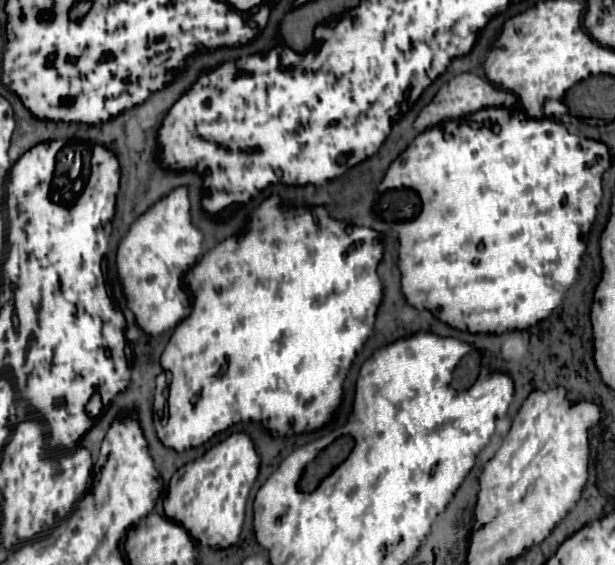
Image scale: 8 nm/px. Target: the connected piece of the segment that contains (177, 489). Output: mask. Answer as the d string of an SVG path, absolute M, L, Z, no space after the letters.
M235 432L223 442L207 450L199 460L179 468L163 498L165 516L185 526L195 542L211 548L227 548L239 540L245 504L251 492L251 486L259 474L261 458L255 450L255 442L245 432Z

